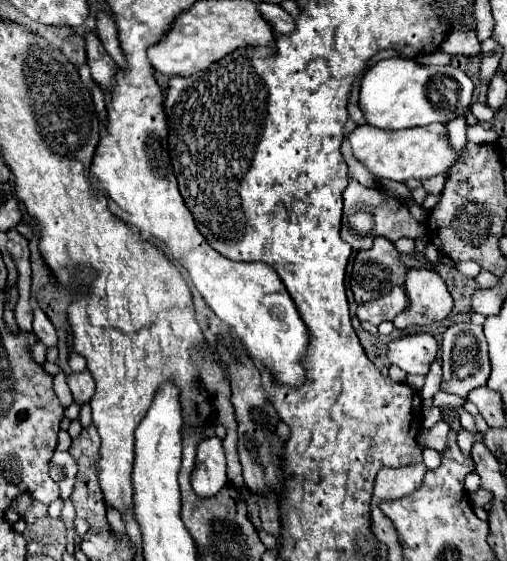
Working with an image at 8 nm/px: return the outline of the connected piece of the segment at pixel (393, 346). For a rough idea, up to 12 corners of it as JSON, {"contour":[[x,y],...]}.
{"contour":[[407,335],[387,345],[387,359],[405,373],[427,375],[435,337]]}

